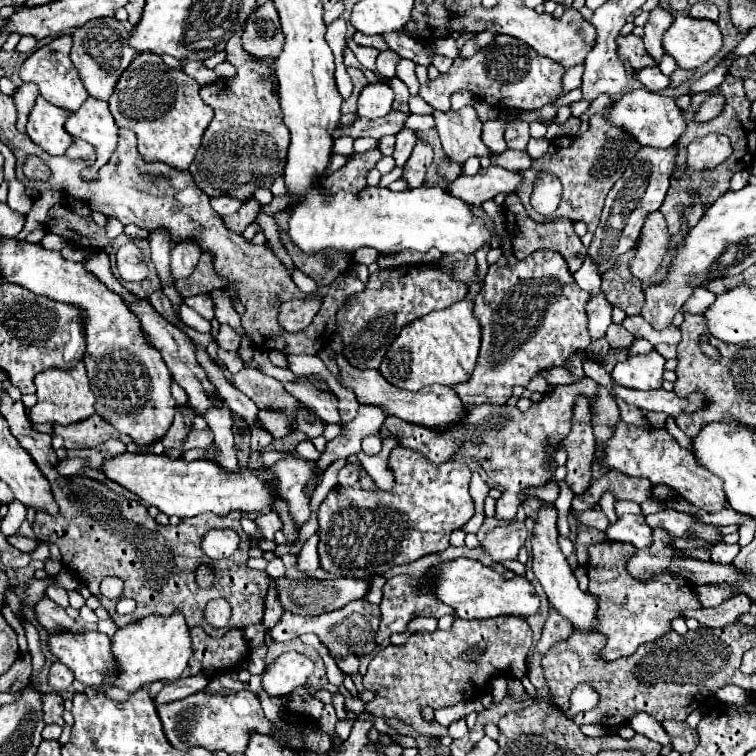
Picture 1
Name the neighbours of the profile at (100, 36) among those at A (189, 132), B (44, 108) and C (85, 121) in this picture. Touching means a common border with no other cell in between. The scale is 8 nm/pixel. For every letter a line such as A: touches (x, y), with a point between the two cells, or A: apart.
A: touches (120, 75)
B: apart
C: touches (98, 98)

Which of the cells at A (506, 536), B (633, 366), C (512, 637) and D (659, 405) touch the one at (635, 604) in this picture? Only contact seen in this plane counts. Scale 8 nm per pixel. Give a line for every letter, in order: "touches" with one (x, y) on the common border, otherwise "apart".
A: apart
B: apart
C: apart
D: apart

